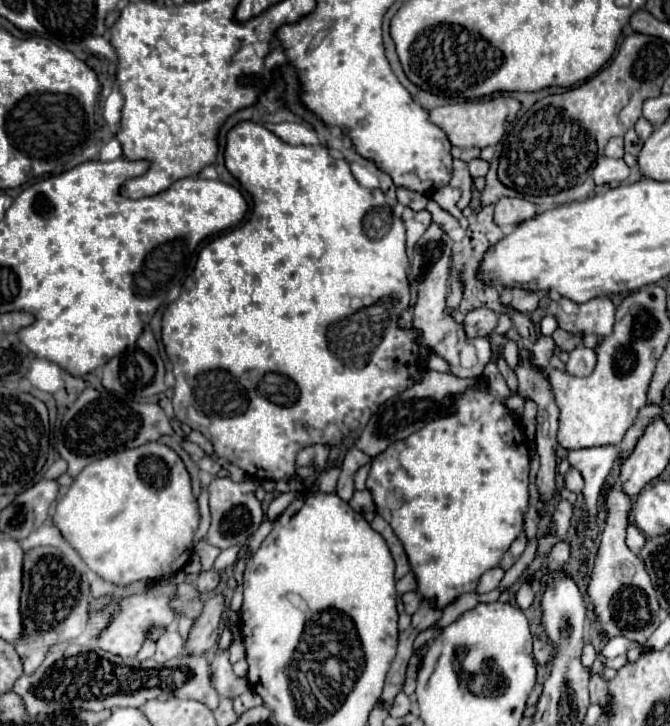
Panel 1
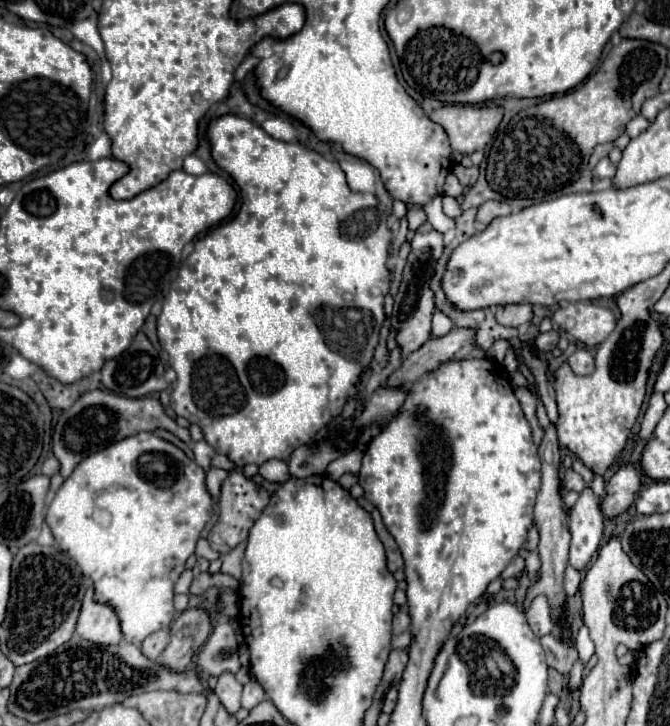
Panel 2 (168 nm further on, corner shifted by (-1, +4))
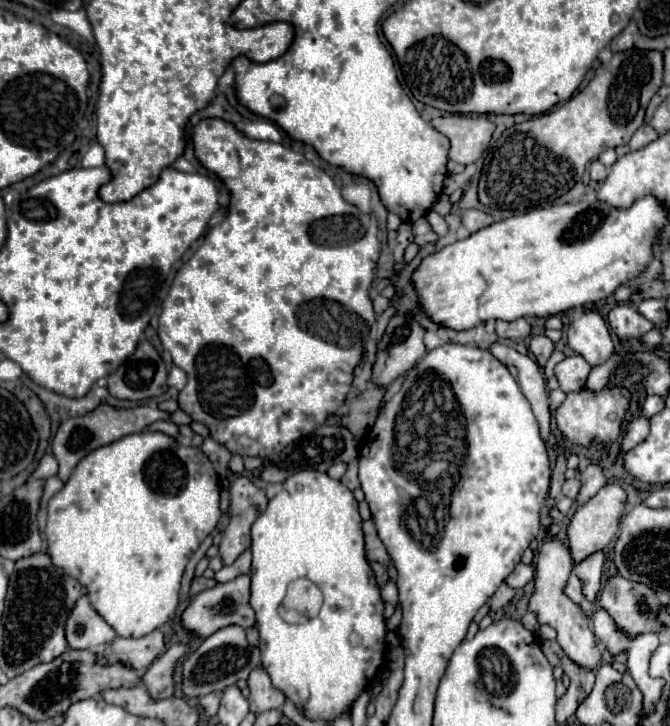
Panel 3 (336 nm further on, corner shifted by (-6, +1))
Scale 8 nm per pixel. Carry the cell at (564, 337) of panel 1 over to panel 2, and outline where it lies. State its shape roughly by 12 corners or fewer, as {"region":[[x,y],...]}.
{"region":[[559,331],[541,333],[535,347],[541,353],[553,351],[559,343]]}

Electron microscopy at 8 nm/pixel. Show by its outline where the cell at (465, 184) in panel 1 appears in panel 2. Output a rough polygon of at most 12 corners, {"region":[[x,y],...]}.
{"region":[[451,173],[447,175],[443,193],[449,197],[461,197],[463,185]]}

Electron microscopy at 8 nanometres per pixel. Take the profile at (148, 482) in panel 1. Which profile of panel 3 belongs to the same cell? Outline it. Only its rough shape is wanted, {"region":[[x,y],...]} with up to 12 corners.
{"region":[[144,430],[48,504],[46,554],[118,636],[176,610],[218,526],[204,452]]}

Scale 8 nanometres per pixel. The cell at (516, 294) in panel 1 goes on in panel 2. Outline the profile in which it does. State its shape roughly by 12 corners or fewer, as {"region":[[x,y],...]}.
{"region":[[529,303],[499,305],[495,317],[507,327],[533,319]]}

